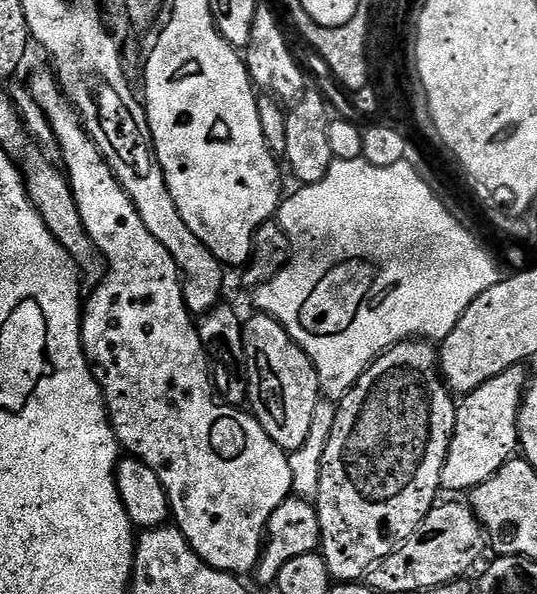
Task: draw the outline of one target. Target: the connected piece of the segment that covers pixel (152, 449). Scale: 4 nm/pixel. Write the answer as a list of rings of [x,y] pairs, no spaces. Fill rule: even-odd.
[[[53,72],[50,73],[40,74],[31,83],[30,87],[32,90],[30,90],[30,93],[37,102],[38,108],[42,110],[49,130],[54,131],[54,135],[62,147],[64,153],[64,159],[62,158],[64,172],[70,178],[70,186],[74,192],[76,207],[80,207],[80,219],[84,219],[84,227],[88,231],[88,235],[96,243],[96,247],[102,253],[102,258],[106,260],[106,275],[102,278],[97,288],[95,288],[99,289],[91,297],[89,294],[88,300],[84,305],[82,315],[82,350],[86,353],[86,364],[90,366],[95,379],[98,381],[98,385],[102,389],[102,395],[106,403],[106,412],[110,415],[110,426],[114,428],[119,446],[129,456],[138,458],[139,461],[143,461],[148,467],[152,467],[152,471],[156,471],[160,483],[164,483],[164,491],[170,500],[173,524],[188,539],[188,543],[196,551],[196,555],[200,555],[200,559],[204,559],[204,563],[208,563],[214,569],[219,569],[225,573],[233,573],[235,575],[243,575],[242,573],[253,574],[258,568],[258,560],[262,558],[262,546],[264,544],[264,534],[268,519],[272,519],[272,511],[276,511],[276,507],[280,507],[280,503],[284,503],[292,493],[292,472],[289,467],[287,450],[281,449],[266,434],[264,427],[258,422],[258,418],[254,416],[253,412],[246,411],[246,413],[241,413],[240,410],[233,409],[230,405],[221,405],[214,398],[216,386],[212,380],[212,370],[206,356],[206,348],[202,346],[202,340],[198,334],[198,325],[186,305],[186,291],[182,270],[179,269],[176,259],[172,259],[168,247],[164,247],[164,243],[160,243],[160,239],[156,239],[156,235],[152,235],[152,231],[148,231],[148,227],[144,227],[144,219],[140,219],[132,199],[126,194],[124,187],[116,179],[116,175],[110,170],[106,160],[102,158],[102,152],[98,150],[96,143],[91,139],[89,133],[86,132],[86,126],[82,124],[82,116],[78,114],[73,101],[62,92],[59,78]]]

